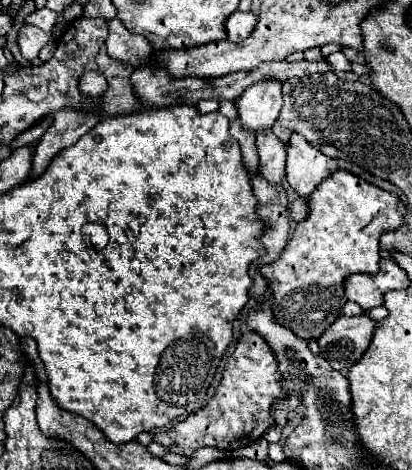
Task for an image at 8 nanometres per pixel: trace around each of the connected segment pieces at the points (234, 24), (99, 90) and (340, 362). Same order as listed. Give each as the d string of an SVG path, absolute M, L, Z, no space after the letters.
M234 11L226 23L228 39L232 43L240 43L242 39L246 39L254 31L256 23L258 23L258 17L252 11Z
M84 73L84 77L80 79L80 93L86 99L102 97L104 89L108 89L108 83L106 83L104 75L100 75L100 73Z
M368 315L340 317L318 339L320 353L336 371L352 367L368 349L376 323Z

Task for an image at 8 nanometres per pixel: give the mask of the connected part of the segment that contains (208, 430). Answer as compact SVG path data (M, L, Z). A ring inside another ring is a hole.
M248 331L240 337L234 353L230 355L222 381L212 397L212 401L196 411L196 415L190 415L188 419L176 423L170 429L154 433L154 441L170 447L172 443L188 449L200 449L206 445L234 451L240 447L246 447L260 439L266 429L272 427L270 419L270 405L278 399L284 399L284 391L280 387L280 371L278 363L268 347L268 343L254 331Z

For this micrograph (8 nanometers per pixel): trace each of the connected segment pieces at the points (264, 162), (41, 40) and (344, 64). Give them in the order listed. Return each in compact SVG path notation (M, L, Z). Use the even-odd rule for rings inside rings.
M272 133L264 139L256 139L260 157L260 175L274 187L282 185L284 179L284 143Z
M24 25L18 33L18 47L20 47L20 53L26 61L32 61L38 57L40 49L48 43L50 39L50 33L44 33L40 31L38 27L32 27L32 25Z
M340 51L328 55L328 61L330 61L330 65L332 65L334 71L350 71L350 61Z

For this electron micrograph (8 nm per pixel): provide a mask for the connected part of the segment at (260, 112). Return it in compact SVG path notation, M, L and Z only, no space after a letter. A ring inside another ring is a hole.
M254 83L238 101L238 119L244 131L258 135L268 133L282 109L282 83Z

